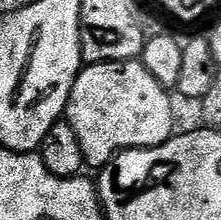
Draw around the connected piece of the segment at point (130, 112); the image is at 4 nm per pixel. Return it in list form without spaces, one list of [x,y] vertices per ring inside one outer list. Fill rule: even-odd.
[[[142,61],[84,66],[69,93],[65,112],[65,122],[77,133],[84,164],[102,169],[121,151],[156,147],[171,138],[176,130],[175,115],[167,95],[168,88],[159,84]]]

